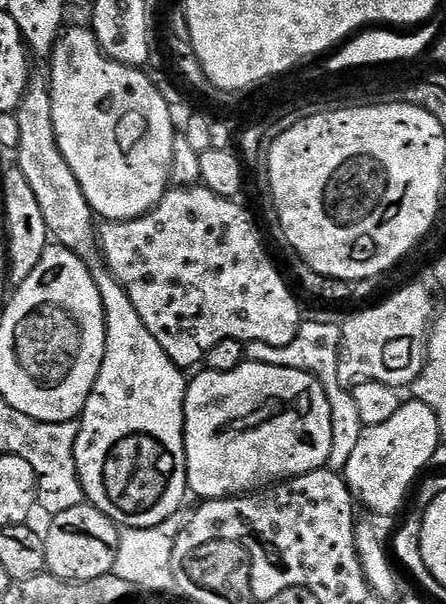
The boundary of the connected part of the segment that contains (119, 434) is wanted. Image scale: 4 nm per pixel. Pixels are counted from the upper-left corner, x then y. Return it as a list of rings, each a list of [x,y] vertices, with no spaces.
[[[31,73],[30,83],[26,86],[24,96],[20,100],[16,115],[20,128],[19,146],[16,149],[16,165],[28,184],[36,201],[40,203],[40,212],[44,212],[44,224],[50,230],[51,239],[65,250],[71,250],[86,265],[96,288],[100,292],[100,304],[104,304],[104,320],[106,321],[106,351],[100,364],[100,376],[96,376],[96,384],[84,404],[77,419],[78,435],[74,445],[76,472],[82,485],[85,501],[95,506],[104,516],[108,516],[120,528],[152,528],[168,516],[179,513],[183,509],[182,501],[188,498],[186,484],[186,388],[188,378],[183,367],[177,366],[160,348],[160,340],[148,332],[148,324],[140,320],[140,312],[136,312],[132,300],[128,300],[128,292],[112,276],[102,256],[96,233],[96,215],[91,210],[72,168],[68,168],[68,160],[58,147],[56,128],[52,120],[52,96],[50,80],[45,73]]]

